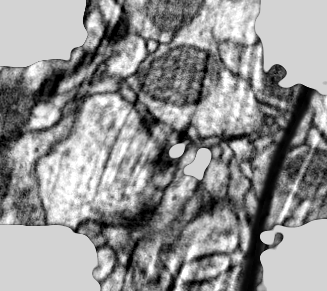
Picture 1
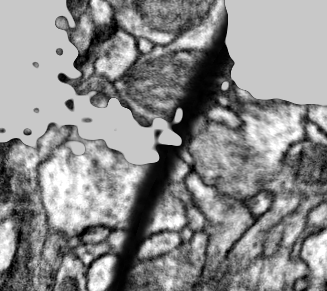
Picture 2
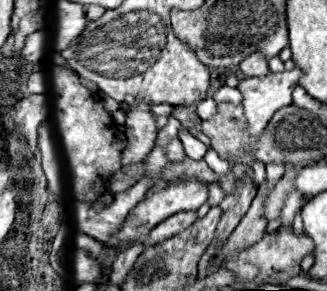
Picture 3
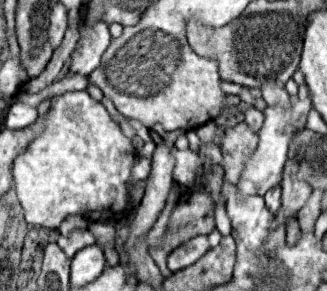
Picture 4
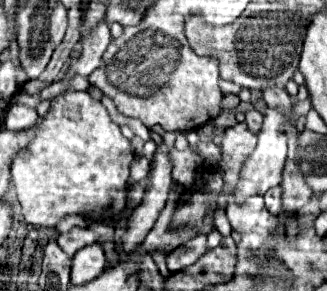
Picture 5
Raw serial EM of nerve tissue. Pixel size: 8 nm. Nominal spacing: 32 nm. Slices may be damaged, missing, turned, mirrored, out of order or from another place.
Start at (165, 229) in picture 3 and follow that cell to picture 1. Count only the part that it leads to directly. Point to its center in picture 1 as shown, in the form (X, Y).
(212, 267)

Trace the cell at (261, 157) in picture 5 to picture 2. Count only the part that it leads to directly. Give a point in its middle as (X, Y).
(275, 127)

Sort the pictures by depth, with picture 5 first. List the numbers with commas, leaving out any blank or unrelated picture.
5, 4, 1, 2, 3

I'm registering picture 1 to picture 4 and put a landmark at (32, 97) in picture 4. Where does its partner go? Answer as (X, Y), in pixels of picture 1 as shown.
(56, 99)

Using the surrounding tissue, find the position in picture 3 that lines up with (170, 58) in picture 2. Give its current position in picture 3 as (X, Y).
(119, 20)

